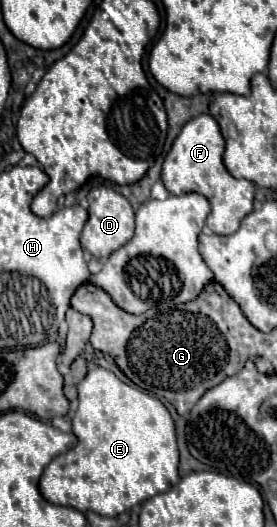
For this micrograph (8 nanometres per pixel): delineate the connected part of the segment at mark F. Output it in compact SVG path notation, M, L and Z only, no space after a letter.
M200 114L192 118L190 122L184 124L182 132L172 144L170 154L164 160L162 166L162 182L170 194L188 194L188 192L198 192L208 198L212 212L210 218L206 220L206 226L220 236L234 234L238 230L242 218L250 214L252 204L254 204L254 194L256 188L248 180L236 180L224 166L222 162L224 154L224 138L220 132L218 122L210 114Z

